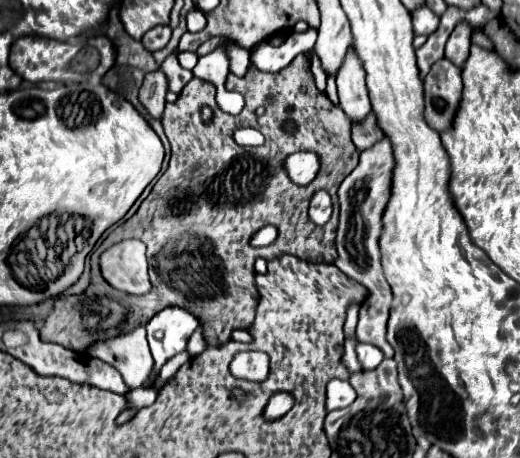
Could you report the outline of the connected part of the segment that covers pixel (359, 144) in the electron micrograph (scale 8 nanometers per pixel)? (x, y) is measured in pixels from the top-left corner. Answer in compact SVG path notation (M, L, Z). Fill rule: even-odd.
M370 112L366 118L352 124L352 142L358 150L366 150L366 146L372 146L382 138L382 130L378 126L378 118L374 112Z

